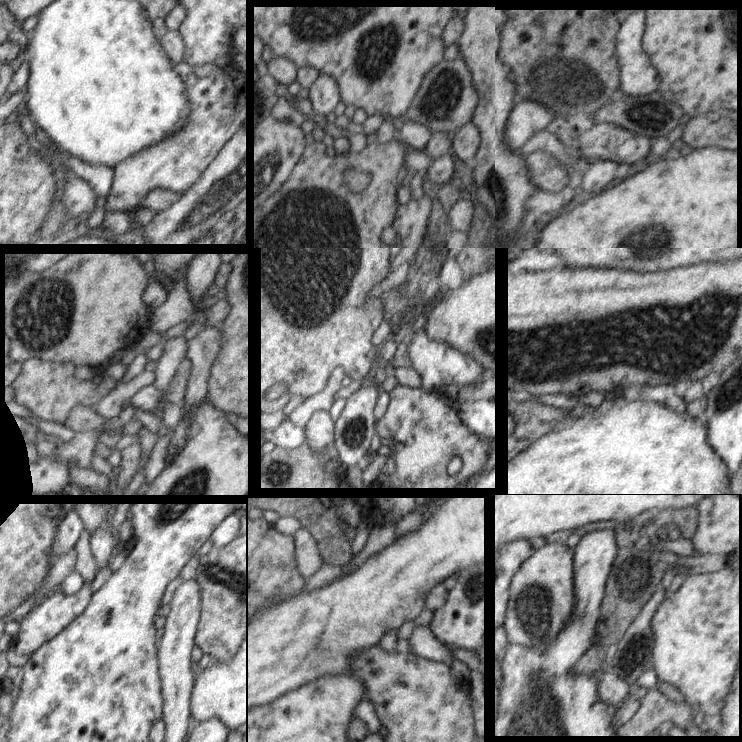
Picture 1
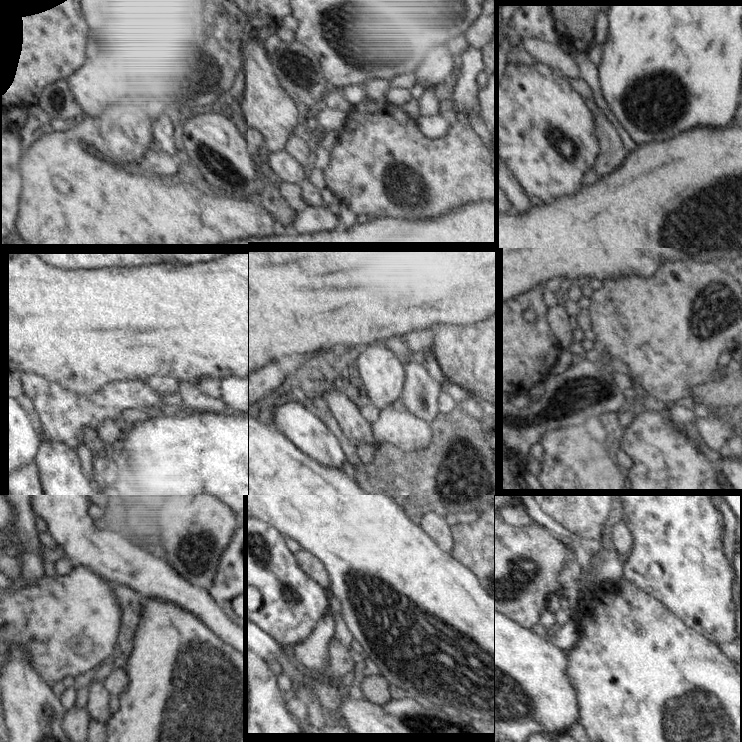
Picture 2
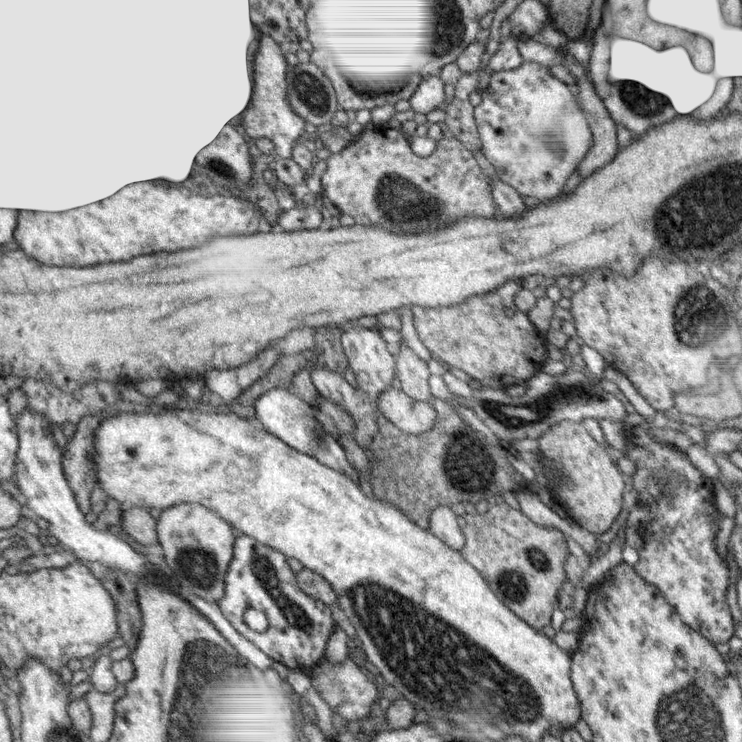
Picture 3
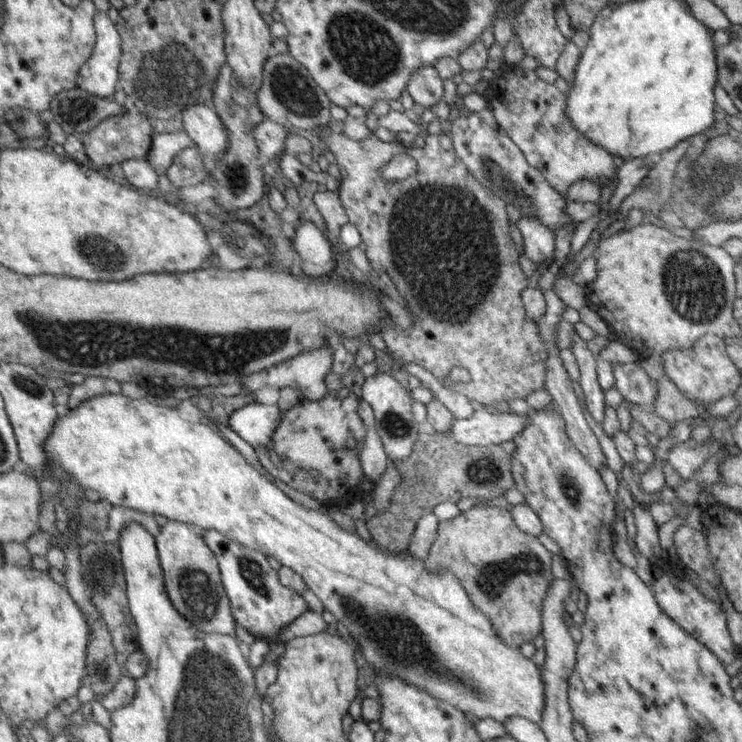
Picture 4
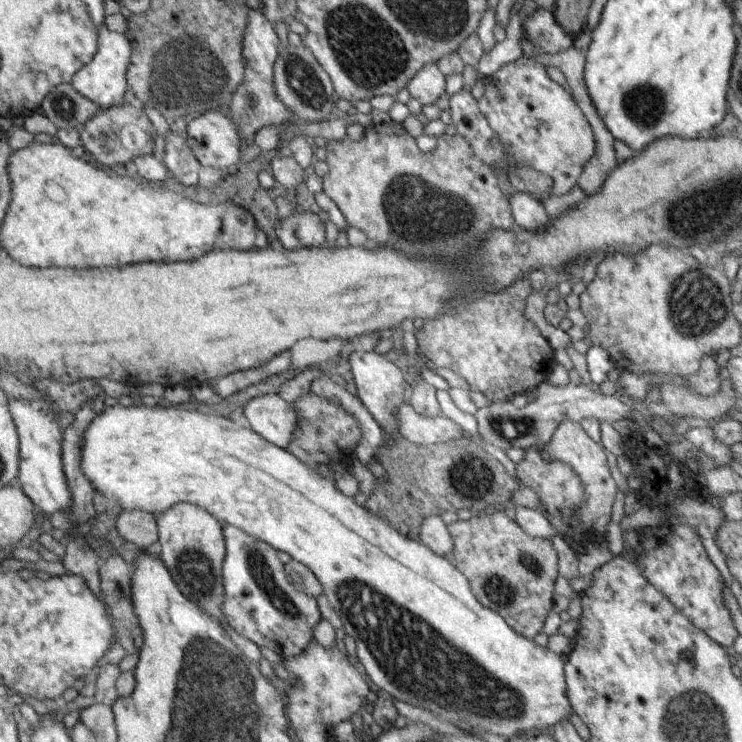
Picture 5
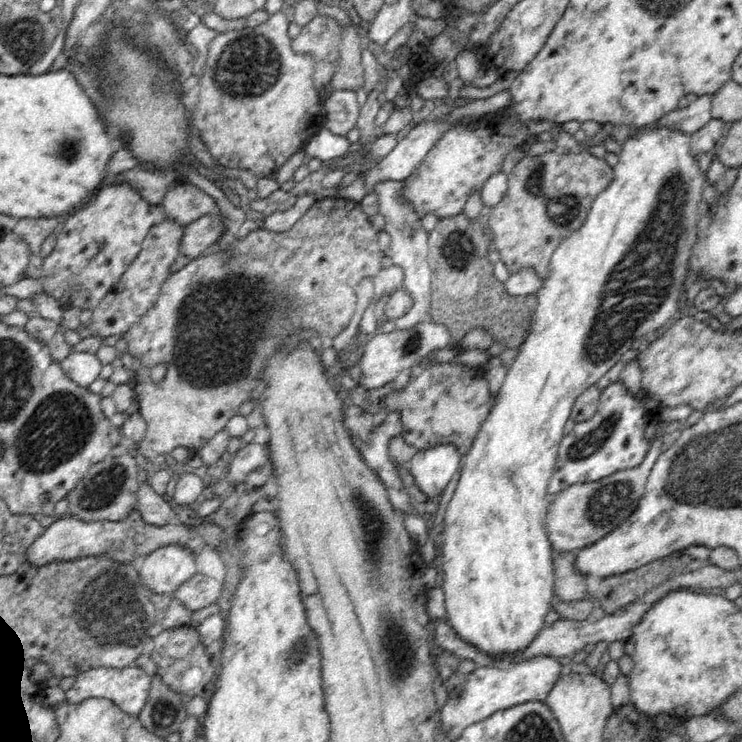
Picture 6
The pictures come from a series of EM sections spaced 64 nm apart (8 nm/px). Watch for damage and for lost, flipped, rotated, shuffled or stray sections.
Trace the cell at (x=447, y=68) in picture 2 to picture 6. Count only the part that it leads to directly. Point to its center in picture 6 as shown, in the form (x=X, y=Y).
(x=82, y=367)

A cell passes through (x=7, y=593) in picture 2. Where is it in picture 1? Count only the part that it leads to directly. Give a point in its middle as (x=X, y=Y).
(x=697, y=631)

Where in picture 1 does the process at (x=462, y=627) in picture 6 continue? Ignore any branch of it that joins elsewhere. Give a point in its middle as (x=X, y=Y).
(x=629, y=468)

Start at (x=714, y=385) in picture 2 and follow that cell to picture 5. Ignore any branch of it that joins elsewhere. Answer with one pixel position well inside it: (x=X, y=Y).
(x=680, y=401)

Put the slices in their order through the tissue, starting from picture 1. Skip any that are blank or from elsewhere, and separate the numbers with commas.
1, 4, 6, 5, 3, 2

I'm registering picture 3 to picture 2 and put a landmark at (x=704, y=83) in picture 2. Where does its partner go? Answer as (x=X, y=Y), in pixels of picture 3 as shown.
(x=706, y=58)

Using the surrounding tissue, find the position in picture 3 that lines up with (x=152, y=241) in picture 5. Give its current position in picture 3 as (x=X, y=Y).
(x=157, y=235)

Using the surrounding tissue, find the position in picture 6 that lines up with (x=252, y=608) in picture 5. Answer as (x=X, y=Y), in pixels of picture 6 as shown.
(x=625, y=447)

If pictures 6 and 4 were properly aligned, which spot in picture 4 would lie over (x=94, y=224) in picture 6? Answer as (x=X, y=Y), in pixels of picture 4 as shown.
(x=564, y=124)

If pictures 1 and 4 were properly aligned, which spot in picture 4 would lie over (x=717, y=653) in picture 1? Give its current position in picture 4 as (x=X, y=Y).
(x=15, y=671)

